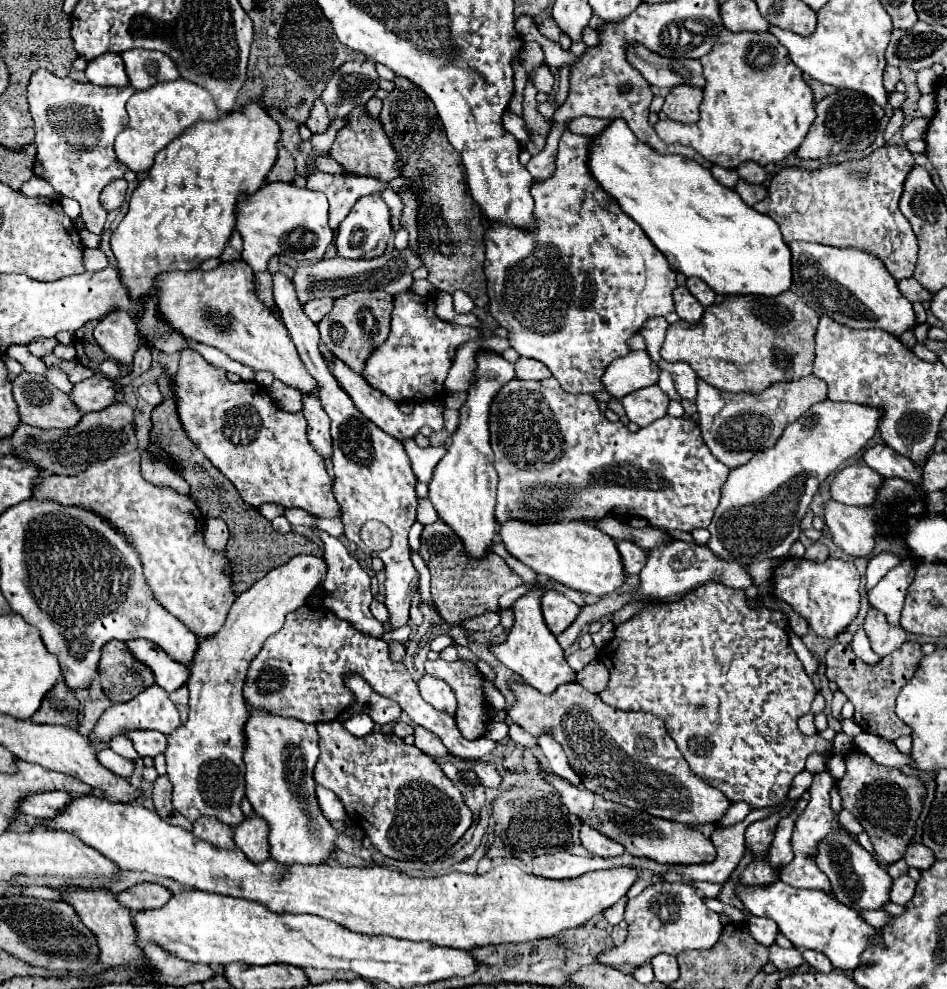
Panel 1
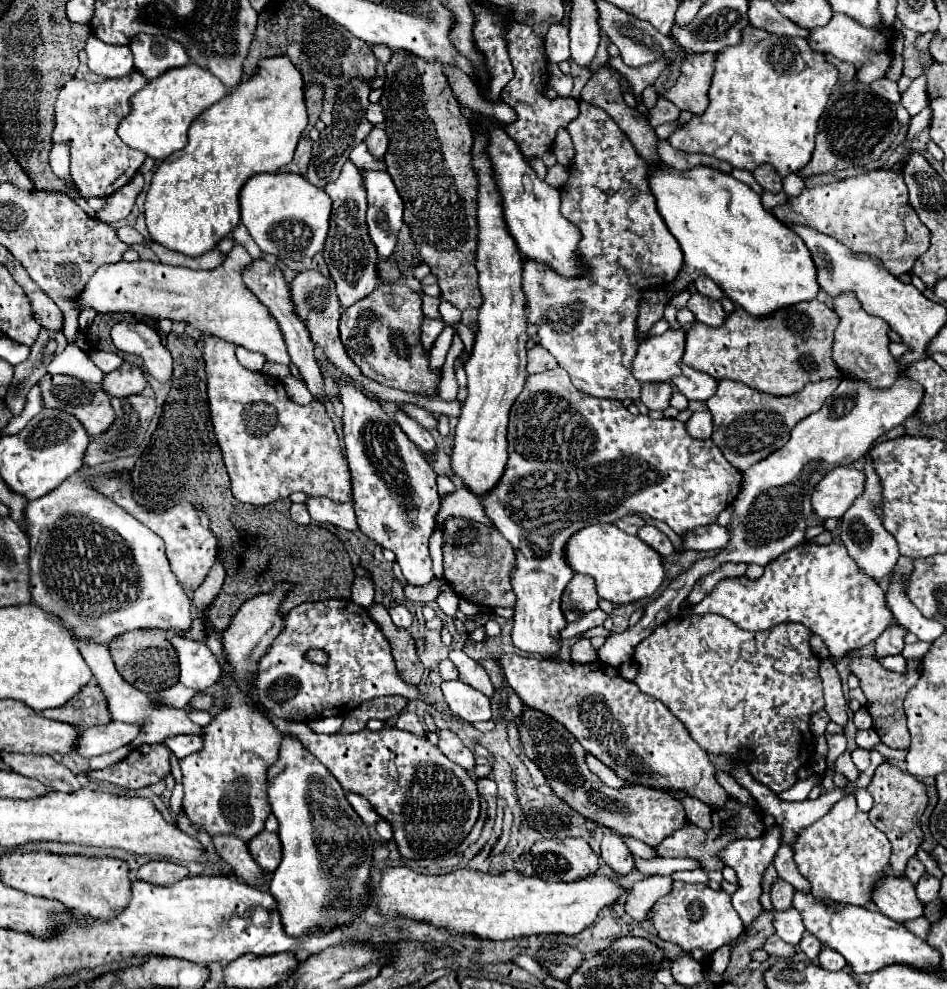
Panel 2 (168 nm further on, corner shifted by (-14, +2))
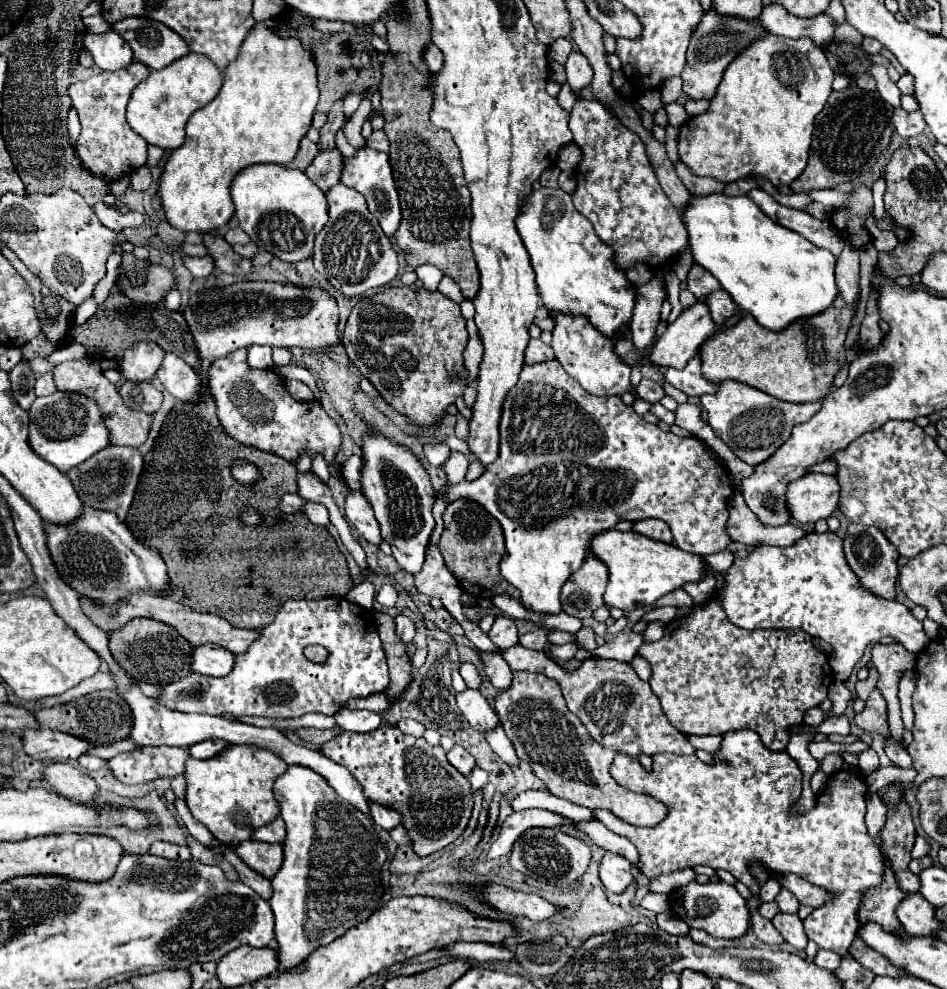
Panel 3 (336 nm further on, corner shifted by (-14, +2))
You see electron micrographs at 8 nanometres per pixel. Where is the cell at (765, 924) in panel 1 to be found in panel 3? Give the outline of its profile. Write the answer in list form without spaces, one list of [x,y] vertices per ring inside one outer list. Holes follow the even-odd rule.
[[[778,912],[774,918],[772,918],[772,924],[776,926],[776,930],[784,936],[784,940],[794,946],[798,952],[802,952],[806,948],[806,934],[804,934],[804,928],[802,928],[802,920],[798,918],[798,914],[784,914],[784,912]]]

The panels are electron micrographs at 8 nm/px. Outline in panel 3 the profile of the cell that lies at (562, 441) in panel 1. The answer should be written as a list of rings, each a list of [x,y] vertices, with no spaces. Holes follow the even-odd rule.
[[[558,360],[552,362],[542,362],[542,364],[534,364],[534,366],[524,366],[518,384],[514,386],[514,390],[510,390],[510,396],[506,396],[506,402],[502,406],[502,420],[500,420],[500,456],[494,464],[490,464],[484,474],[474,480],[474,482],[458,482],[452,486],[444,486],[444,498],[446,502],[454,502],[458,498],[464,500],[474,500],[478,504],[482,504],[482,508],[492,514],[502,530],[504,530],[504,538],[506,538],[506,556],[500,562],[500,570],[502,576],[520,590],[520,602],[526,610],[538,612],[538,614],[560,614],[562,612],[562,604],[560,604],[560,590],[564,586],[564,582],[582,566],[586,552],[588,552],[588,542],[594,534],[602,532],[602,530],[610,530],[614,528],[620,520],[630,520],[630,522],[638,522],[644,518],[660,518],[664,522],[668,522],[672,534],[674,534],[674,544],[680,550],[692,552],[692,554],[714,554],[724,550],[732,540],[726,534],[726,520],[728,520],[728,500],[732,496],[734,488],[732,482],[728,482],[728,472],[710,456],[710,450],[706,448],[706,444],[694,436],[690,438],[682,438],[676,436],[672,432],[664,432],[660,430],[656,424],[648,424],[644,422],[642,416],[638,416],[632,406],[624,406],[624,402],[618,396],[610,396],[610,398],[598,398],[588,394],[576,380],[572,380],[566,370],[560,366]]]

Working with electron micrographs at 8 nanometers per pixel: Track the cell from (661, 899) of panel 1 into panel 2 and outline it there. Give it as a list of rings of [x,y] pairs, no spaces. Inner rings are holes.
[[[674,882],[674,890],[660,898],[654,904],[654,926],[658,930],[658,936],[664,942],[674,942],[686,952],[692,952],[694,948],[702,948],[706,952],[714,952],[722,944],[728,944],[736,940],[744,926],[738,918],[730,896],[724,890],[712,890],[708,884],[686,884],[686,882]]]

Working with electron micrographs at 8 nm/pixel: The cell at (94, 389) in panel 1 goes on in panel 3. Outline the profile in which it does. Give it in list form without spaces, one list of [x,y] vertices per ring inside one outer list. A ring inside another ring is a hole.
[[[140,342],[124,352],[120,362],[120,374],[128,382],[148,382],[154,378],[158,366],[162,364],[164,350],[156,344]]]

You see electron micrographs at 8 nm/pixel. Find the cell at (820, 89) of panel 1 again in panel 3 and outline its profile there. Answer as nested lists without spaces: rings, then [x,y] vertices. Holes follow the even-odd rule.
[[[847,21],[836,27],[833,42],[849,42],[854,45],[861,45],[864,37]]]

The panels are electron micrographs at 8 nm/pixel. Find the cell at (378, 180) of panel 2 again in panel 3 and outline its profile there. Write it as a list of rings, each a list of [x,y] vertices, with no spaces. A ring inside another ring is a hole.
[[[360,148],[356,152],[354,158],[350,160],[344,160],[344,168],[342,168],[342,176],[340,176],[340,182],[342,184],[350,184],[354,190],[358,190],[366,202],[368,202],[368,208],[370,212],[378,218],[380,226],[384,228],[384,234],[388,238],[392,238],[400,226],[400,202],[398,202],[398,192],[396,192],[396,186],[394,186],[394,178],[390,174],[390,164],[388,164],[388,154],[384,152],[376,152],[376,150],[370,150],[370,148]]]

